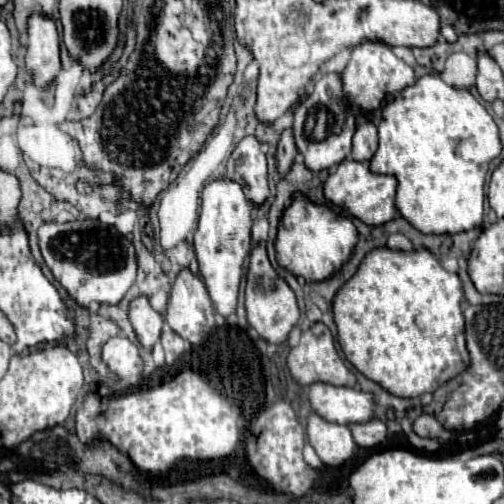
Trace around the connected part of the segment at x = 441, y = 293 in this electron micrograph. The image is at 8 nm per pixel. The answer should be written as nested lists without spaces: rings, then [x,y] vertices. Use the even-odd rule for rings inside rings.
[[[376,248],[364,256],[356,274],[332,298],[332,314],[338,328],[338,342],[348,362],[366,378],[378,382],[394,396],[412,398],[434,392],[440,382],[450,380],[468,366],[462,318],[462,280],[440,266],[426,248],[410,252]]]

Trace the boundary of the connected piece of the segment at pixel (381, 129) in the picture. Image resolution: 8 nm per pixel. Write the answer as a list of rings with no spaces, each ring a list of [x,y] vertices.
[[[426,74],[416,84],[398,92],[394,102],[384,106],[378,124],[378,150],[370,160],[370,170],[398,178],[396,208],[416,230],[424,234],[458,234],[482,224],[484,182],[490,162],[500,152],[498,126],[486,108],[468,90],[458,90],[448,86],[440,76]]]

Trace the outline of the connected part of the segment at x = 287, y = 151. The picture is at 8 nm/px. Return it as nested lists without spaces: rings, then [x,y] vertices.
[[[286,128],[282,130],[282,136],[280,136],[280,142],[278,142],[278,150],[276,150],[276,160],[278,160],[278,172],[280,176],[284,176],[290,168],[290,164],[294,162],[294,156],[296,156],[296,146],[294,146],[294,134],[292,134],[292,128]]]

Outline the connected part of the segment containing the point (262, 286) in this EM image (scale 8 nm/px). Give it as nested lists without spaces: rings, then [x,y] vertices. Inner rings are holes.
[[[260,242],[250,256],[250,268],[248,268],[248,282],[246,282],[246,312],[250,326],[270,344],[282,344],[286,342],[290,330],[300,318],[300,310],[296,304],[296,296],[292,288],[278,278],[276,270],[272,268],[268,256],[266,256],[266,244]]]

